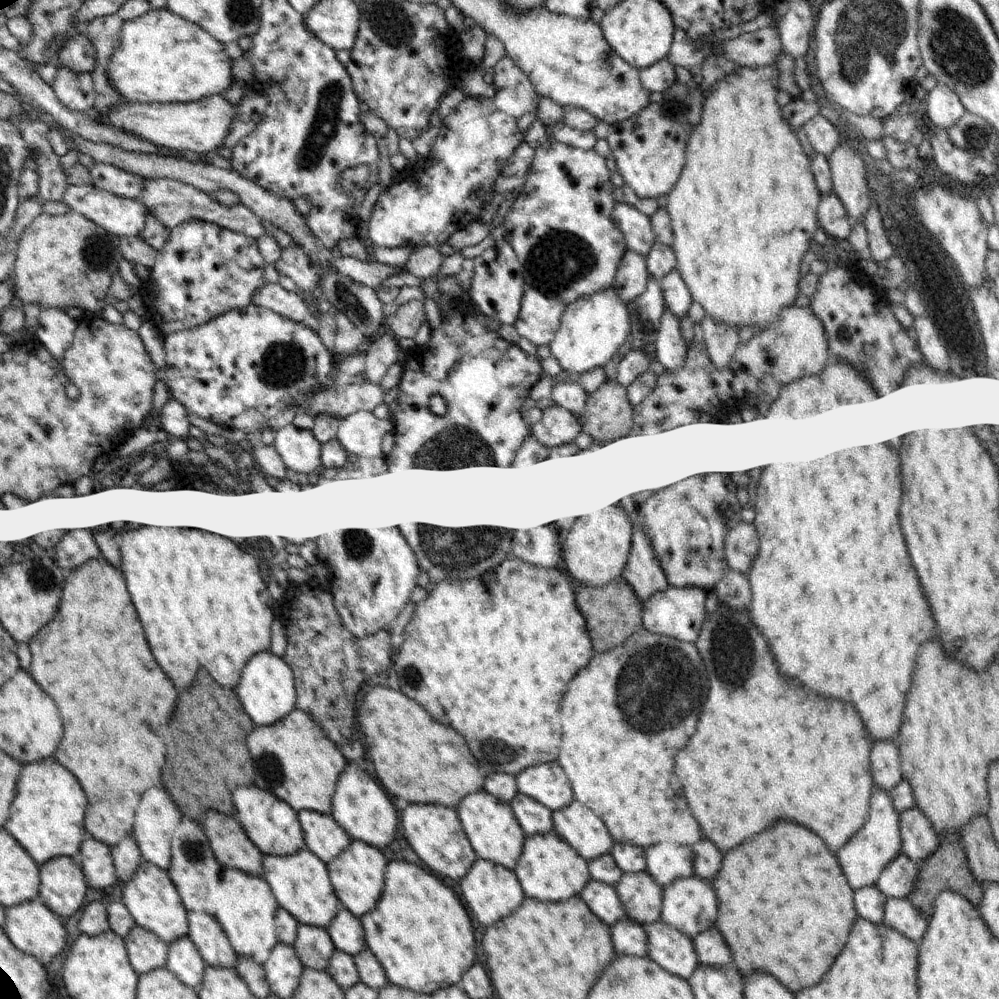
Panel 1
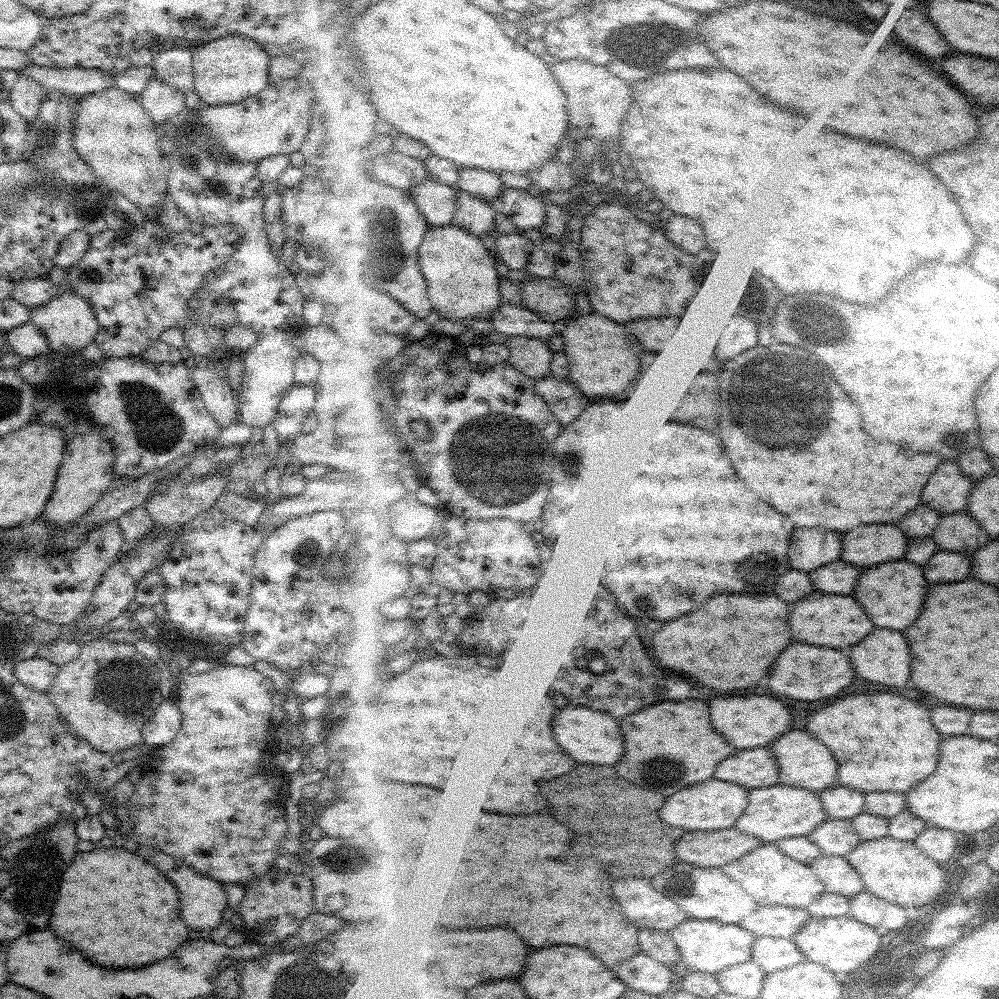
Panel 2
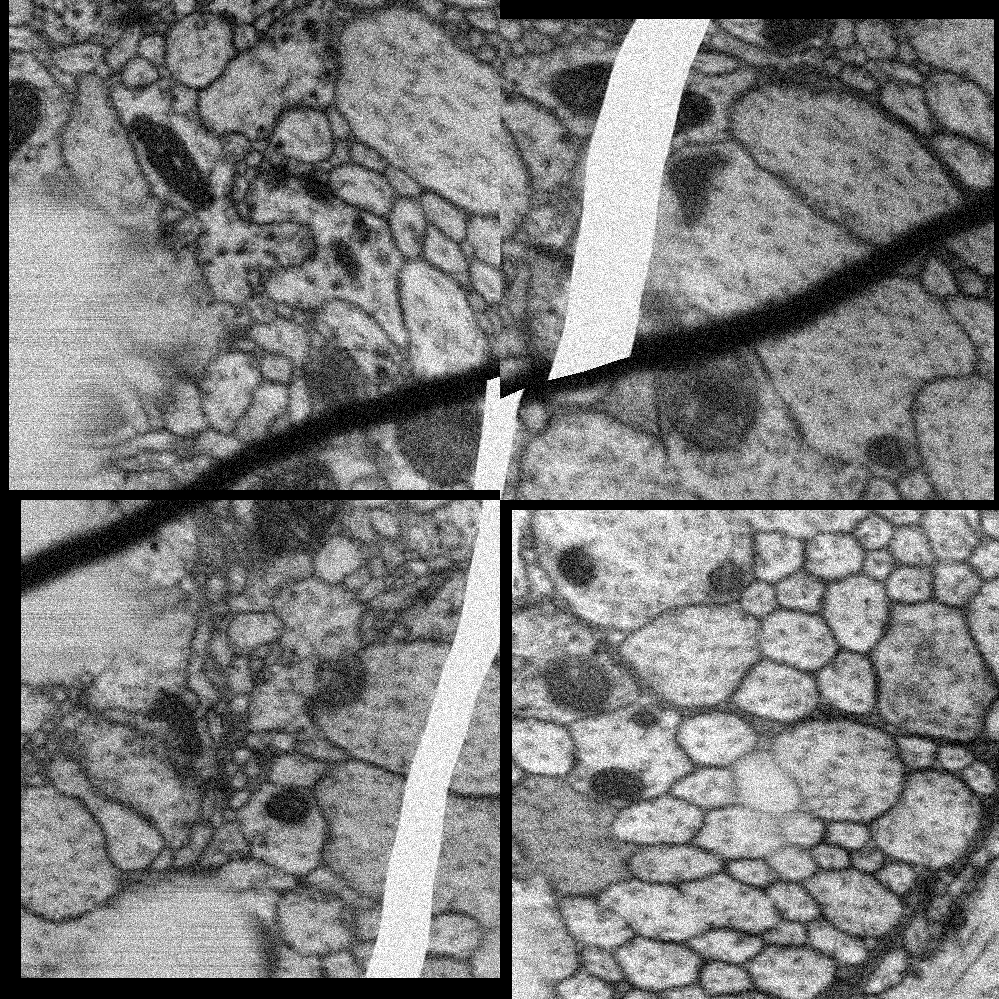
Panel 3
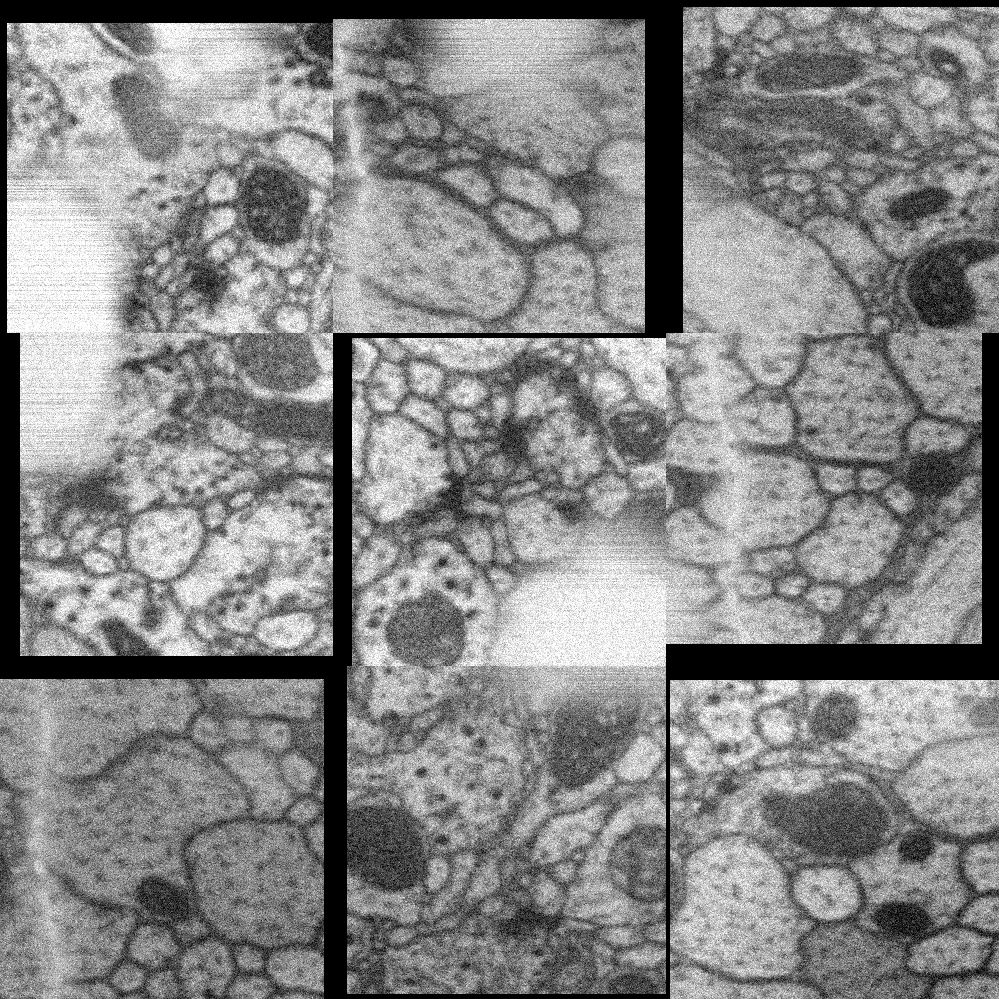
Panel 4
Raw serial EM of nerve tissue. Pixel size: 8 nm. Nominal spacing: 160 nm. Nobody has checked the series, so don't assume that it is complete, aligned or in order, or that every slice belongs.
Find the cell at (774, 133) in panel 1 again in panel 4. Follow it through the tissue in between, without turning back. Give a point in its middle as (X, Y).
(775, 295)

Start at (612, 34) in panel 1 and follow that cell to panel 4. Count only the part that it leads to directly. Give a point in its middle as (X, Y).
(162, 543)

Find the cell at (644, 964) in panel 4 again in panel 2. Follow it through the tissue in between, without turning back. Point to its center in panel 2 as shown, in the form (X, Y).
(343, 820)

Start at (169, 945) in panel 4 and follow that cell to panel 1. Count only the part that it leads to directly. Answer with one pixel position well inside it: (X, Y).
(666, 863)

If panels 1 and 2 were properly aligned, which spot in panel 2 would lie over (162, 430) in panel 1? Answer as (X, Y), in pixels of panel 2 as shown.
(304, 698)

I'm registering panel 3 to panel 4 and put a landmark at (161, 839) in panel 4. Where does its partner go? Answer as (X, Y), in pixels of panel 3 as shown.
(901, 393)

